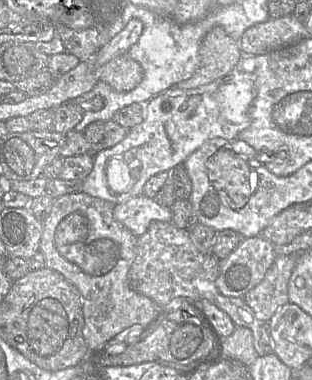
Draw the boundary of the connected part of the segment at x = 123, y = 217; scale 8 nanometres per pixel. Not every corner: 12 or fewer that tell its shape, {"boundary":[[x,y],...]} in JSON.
{"boundary":[[141,194],[115,204],[116,221],[139,237],[172,210]]}

